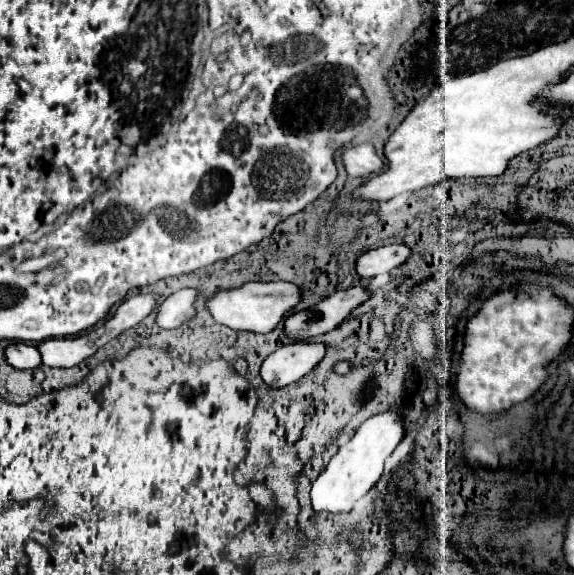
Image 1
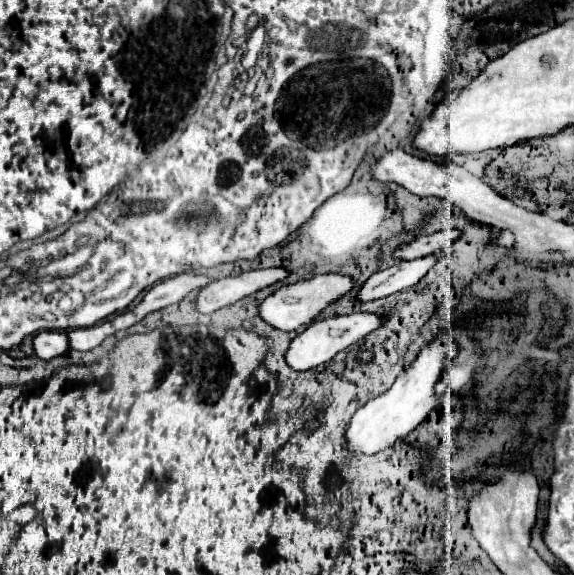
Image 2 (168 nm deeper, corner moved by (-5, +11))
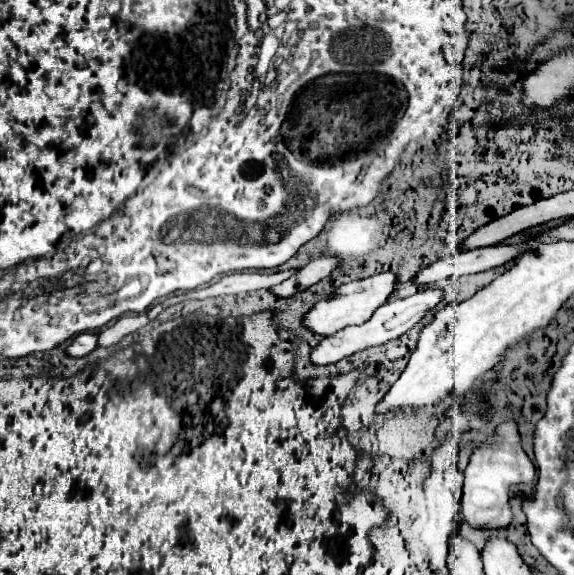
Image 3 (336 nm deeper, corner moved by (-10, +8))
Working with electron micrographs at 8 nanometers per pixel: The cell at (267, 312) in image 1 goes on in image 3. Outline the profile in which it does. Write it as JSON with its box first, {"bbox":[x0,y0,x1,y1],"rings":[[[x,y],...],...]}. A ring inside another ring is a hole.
{"bbox":[303,272,397,336],"rings":[[[383,272],[383,274],[375,274],[371,278],[363,278],[363,280],[355,280],[355,282],[349,282],[341,288],[337,288],[337,296],[329,298],[329,300],[321,300],[317,302],[305,316],[303,316],[303,322],[309,330],[321,334],[321,336],[329,336],[329,334],[335,334],[337,330],[349,326],[349,324],[363,324],[371,318],[371,314],[389,302],[393,290],[395,290],[395,284],[397,284],[397,274],[393,272]]]}

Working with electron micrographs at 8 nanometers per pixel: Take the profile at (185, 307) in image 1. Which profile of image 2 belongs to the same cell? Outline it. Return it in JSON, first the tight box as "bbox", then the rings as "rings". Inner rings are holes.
{"bbox":[194,269,288,313],"rings":[[[260,269],[260,271],[246,271],[240,275],[216,279],[212,281],[212,285],[208,283],[198,291],[194,307],[198,313],[212,313],[246,295],[256,293],[262,287],[268,287],[284,279],[286,275],[288,275],[286,269]]]}

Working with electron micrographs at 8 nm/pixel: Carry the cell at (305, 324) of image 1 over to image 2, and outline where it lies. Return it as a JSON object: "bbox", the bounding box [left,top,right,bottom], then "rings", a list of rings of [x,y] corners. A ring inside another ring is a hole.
{"bbox":[356,255,436,303],"rings":[[[430,255],[430,257],[414,259],[414,261],[400,261],[388,269],[376,271],[360,287],[360,291],[356,293],[356,299],[360,303],[364,303],[364,301],[372,301],[372,299],[382,299],[382,297],[398,293],[406,287],[412,287],[426,275],[426,271],[434,265],[434,261],[436,259]]]}

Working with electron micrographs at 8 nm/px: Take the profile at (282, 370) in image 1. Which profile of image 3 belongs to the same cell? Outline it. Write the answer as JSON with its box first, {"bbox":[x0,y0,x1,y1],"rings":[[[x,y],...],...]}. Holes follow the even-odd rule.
{"bbox":[311,288,443,364],"rings":[[[427,288],[423,292],[417,292],[409,298],[403,298],[403,300],[393,300],[391,304],[385,304],[383,308],[377,308],[373,312],[373,316],[359,324],[359,326],[347,326],[331,336],[325,336],[323,342],[313,350],[311,354],[311,360],[313,364],[333,364],[333,362],[339,362],[341,358],[345,356],[351,356],[363,348],[369,348],[369,346],[379,346],[383,342],[389,342],[393,338],[399,338],[401,334],[405,334],[407,330],[411,330],[417,322],[421,322],[429,310],[433,310],[439,302],[443,300],[443,290],[439,288]]]}

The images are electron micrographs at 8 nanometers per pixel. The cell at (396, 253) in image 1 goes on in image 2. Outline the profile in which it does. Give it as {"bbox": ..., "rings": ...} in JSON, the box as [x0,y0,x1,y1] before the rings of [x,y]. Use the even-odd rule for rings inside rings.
{"bbox":[392,231,460,259],"rings":[[[440,231],[440,233],[432,233],[432,235],[420,235],[420,237],[412,239],[410,243],[398,245],[392,251],[392,257],[394,259],[420,259],[420,257],[440,251],[444,245],[454,243],[458,237],[460,237],[458,231]]]}

